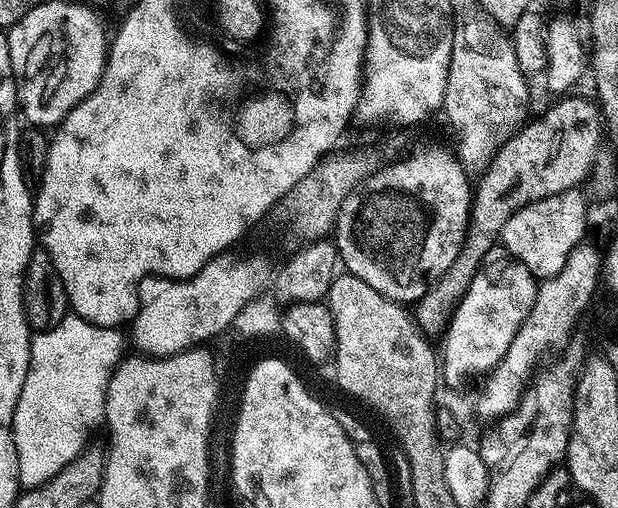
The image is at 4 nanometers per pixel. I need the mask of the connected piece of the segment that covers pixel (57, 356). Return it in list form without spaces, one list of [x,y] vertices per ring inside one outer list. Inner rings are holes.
[[[69,314],[58,326],[31,337],[30,366],[11,426],[21,489],[39,488],[84,451],[88,431],[104,420],[108,383],[121,363],[124,344],[126,348],[122,333]]]

